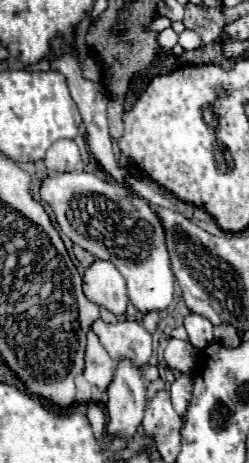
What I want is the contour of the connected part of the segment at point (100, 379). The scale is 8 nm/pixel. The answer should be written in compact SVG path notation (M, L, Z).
M88 332L84 378L90 384L94 384L100 392L104 392L110 386L112 378L114 378L114 370L116 370L116 362L108 356L104 346L100 346L100 340L96 338L96 334Z

